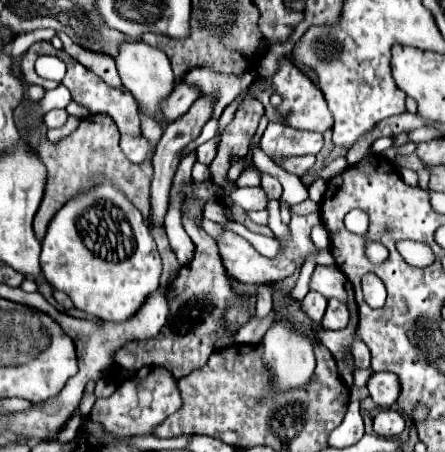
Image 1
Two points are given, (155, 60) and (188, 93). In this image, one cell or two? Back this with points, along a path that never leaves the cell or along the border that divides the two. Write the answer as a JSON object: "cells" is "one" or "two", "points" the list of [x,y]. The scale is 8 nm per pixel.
{"cells":"two","points":[[165,125],[165,118],[163,117],[161,111],[161,103],[164,103],[164,100],[168,98],[168,96],[175,90],[175,85]]}

